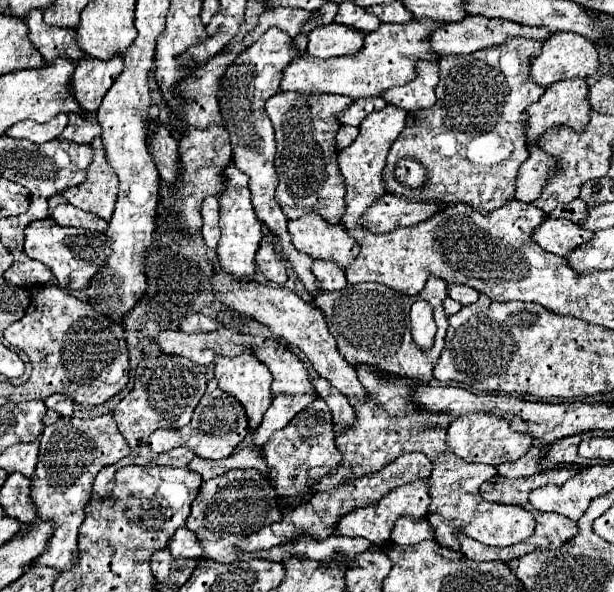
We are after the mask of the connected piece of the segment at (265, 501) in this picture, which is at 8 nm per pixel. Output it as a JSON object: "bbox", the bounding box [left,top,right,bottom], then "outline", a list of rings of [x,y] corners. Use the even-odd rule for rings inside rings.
{"bbox":[187,470,281,564],"outline":[[[235,470],[227,472],[227,476],[217,476],[213,480],[203,482],[199,496],[191,504],[191,514],[187,518],[187,528],[197,536],[201,542],[203,554],[199,562],[213,560],[221,564],[231,564],[235,560],[225,560],[225,548],[233,548],[241,542],[247,534],[253,532],[255,526],[267,526],[275,520],[281,520],[279,506],[275,504],[277,492],[273,486],[263,480],[257,470]]]}

